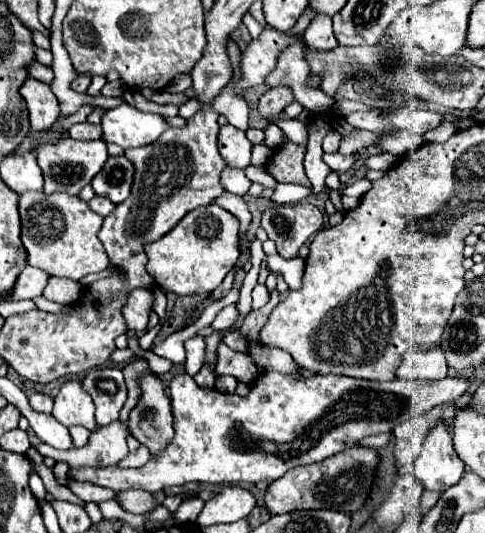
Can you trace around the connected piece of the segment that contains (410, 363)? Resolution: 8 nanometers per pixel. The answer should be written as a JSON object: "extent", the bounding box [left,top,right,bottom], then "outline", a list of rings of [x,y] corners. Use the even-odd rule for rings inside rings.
{"extent":[396,345,448,381],"outline":[[[440,345],[426,351],[408,351],[396,371],[398,379],[428,379],[436,381],[448,375],[448,363]]]}

